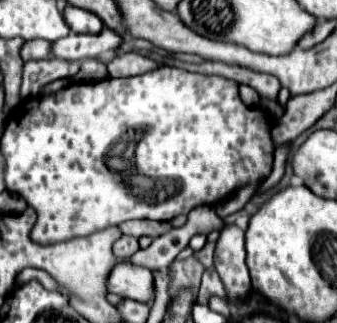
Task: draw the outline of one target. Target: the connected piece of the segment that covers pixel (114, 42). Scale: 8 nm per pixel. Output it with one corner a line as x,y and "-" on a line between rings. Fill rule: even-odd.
107,27
99,35
79,35
69,33
63,39
57,39
51,43
51,57
65,59
65,61
81,61
89,57
101,57
105,53
111,53
121,45
121,37
113,35

